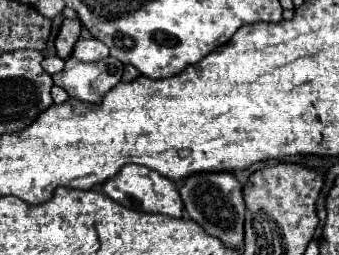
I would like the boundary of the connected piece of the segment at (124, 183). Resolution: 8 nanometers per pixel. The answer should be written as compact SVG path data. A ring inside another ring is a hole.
M125 165L115 177L107 179L103 185L103 193L109 195L113 201L135 209L135 211L149 211L149 213L163 213L169 217L183 215L183 203L177 191L177 185L167 177L161 177L157 171L139 167L139 165Z

